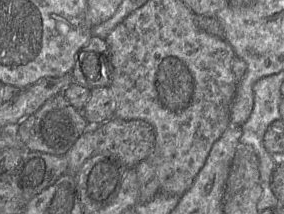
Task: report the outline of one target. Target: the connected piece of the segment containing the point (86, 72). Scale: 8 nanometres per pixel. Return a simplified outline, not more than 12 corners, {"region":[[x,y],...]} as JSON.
{"region":[[93,35],[71,73],[89,90],[108,87],[114,70],[106,41]]}

